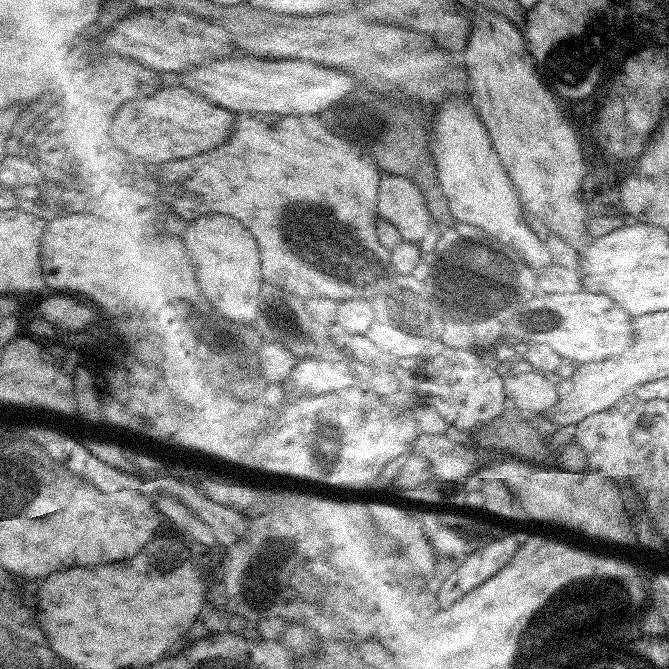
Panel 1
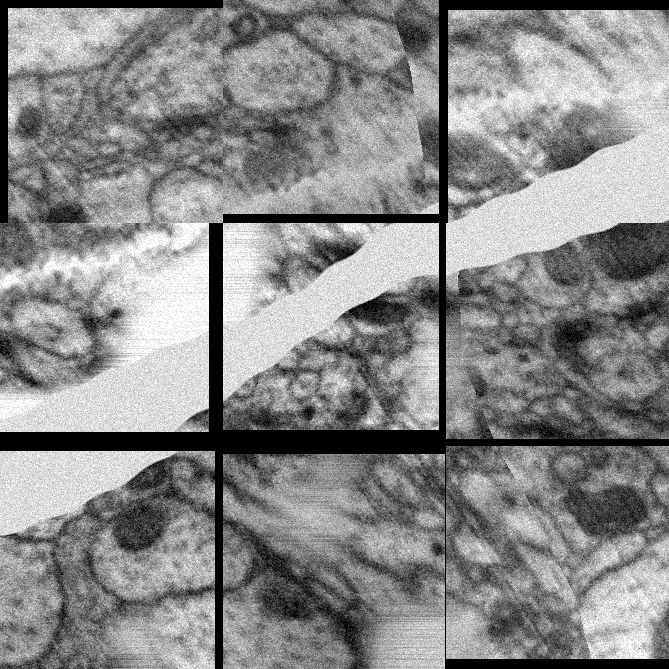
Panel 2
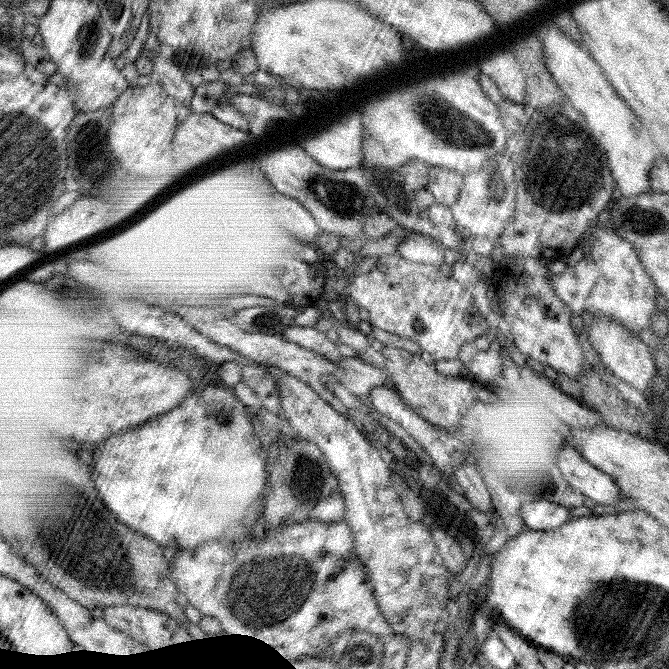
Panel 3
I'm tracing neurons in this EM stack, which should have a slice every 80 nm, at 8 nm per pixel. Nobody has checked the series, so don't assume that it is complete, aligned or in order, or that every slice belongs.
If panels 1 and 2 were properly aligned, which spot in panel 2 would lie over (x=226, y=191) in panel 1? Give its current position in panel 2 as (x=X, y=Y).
(x=323, y=144)

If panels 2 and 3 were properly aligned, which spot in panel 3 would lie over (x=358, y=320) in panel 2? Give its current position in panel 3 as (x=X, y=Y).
(x=315, y=202)

